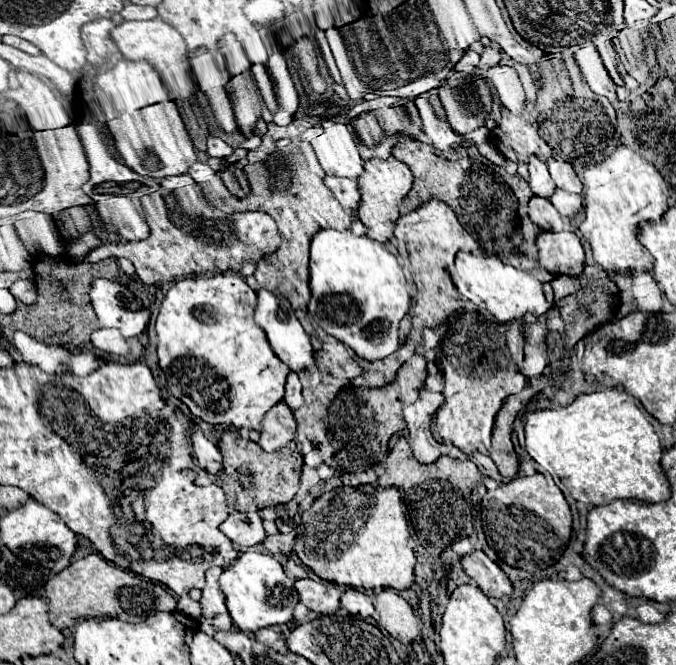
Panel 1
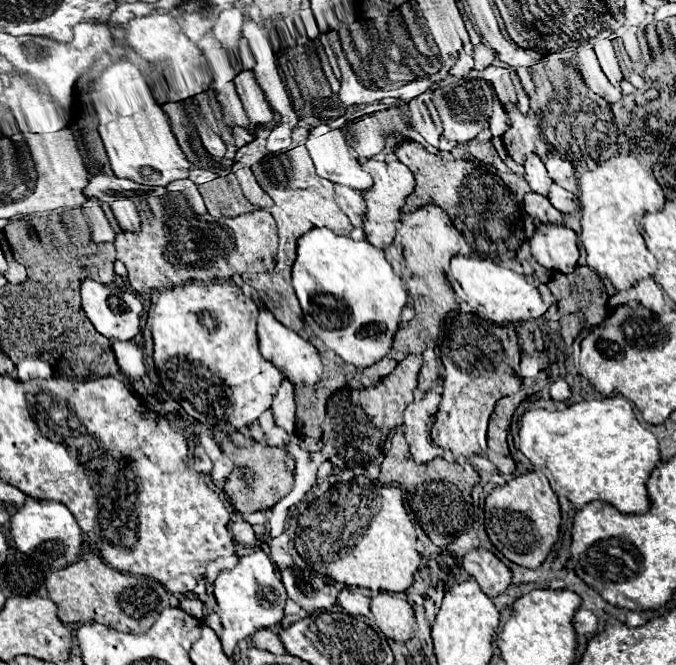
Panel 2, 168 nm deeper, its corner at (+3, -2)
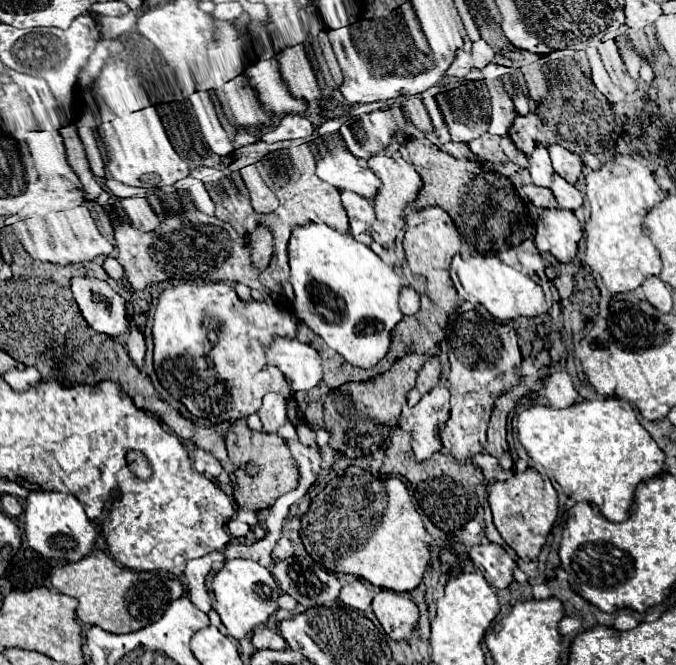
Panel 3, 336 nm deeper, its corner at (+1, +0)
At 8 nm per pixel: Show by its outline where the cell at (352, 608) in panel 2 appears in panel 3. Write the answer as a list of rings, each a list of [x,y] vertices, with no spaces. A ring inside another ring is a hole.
[[[353,579],[353,581],[347,581],[343,585],[339,599],[347,607],[353,607],[357,611],[367,611],[371,607],[371,601],[373,601],[373,591],[369,587],[365,587],[363,581]]]

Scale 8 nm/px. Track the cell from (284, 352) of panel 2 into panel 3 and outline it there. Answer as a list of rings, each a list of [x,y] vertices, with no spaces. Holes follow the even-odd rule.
[[[273,339],[267,349],[267,363],[285,375],[293,391],[309,391],[323,379],[319,353],[297,339]]]

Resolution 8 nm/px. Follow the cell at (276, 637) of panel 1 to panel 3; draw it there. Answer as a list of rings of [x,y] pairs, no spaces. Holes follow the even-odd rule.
[[[269,627],[255,629],[255,633],[251,637],[251,643],[257,649],[285,649],[287,647],[285,639],[279,633],[275,633],[273,629],[269,629]]]

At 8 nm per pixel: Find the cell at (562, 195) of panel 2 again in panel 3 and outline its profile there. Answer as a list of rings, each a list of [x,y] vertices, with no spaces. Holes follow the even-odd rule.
[[[555,175],[553,177],[553,187],[551,187],[557,203],[561,209],[569,209],[569,211],[575,211],[583,205],[583,195],[577,191],[575,185],[567,183],[563,177]]]

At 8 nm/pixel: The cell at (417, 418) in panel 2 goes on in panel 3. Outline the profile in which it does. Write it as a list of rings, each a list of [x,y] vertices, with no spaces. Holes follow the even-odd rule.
[[[433,387],[410,410],[407,425],[412,430],[411,447],[415,459],[425,461],[443,449],[439,431],[441,425],[449,419],[449,391],[445,387]]]

